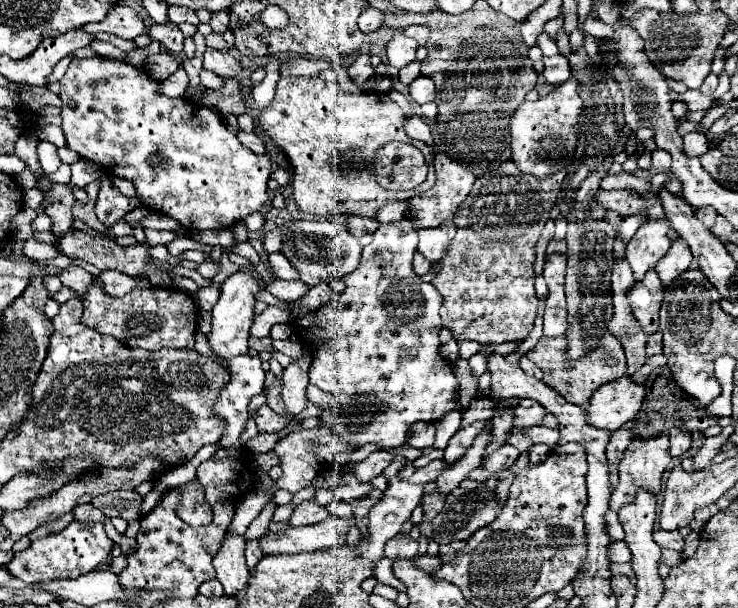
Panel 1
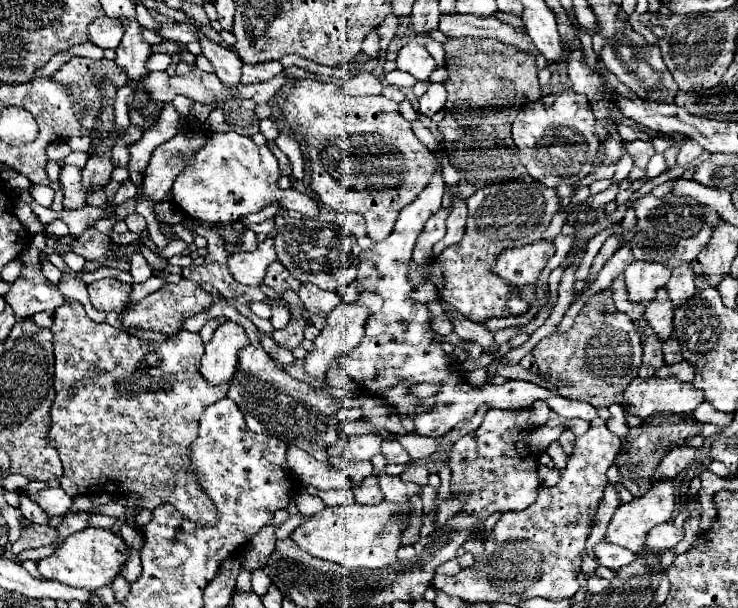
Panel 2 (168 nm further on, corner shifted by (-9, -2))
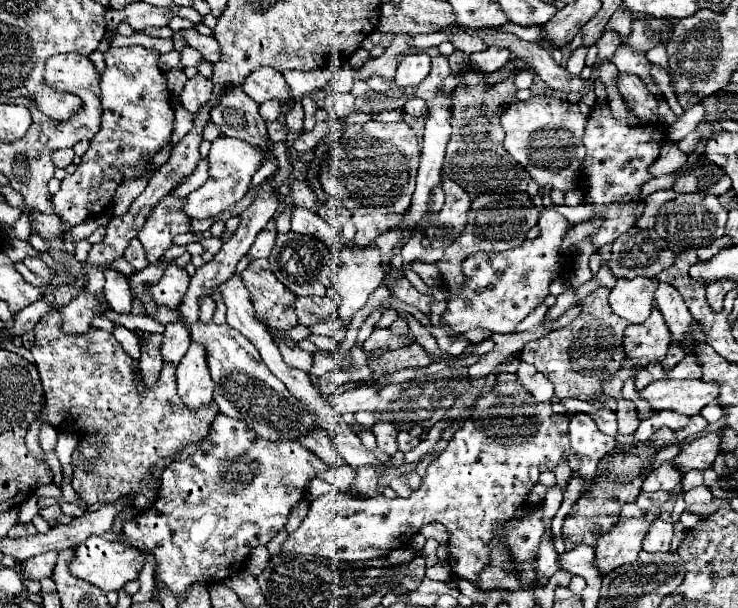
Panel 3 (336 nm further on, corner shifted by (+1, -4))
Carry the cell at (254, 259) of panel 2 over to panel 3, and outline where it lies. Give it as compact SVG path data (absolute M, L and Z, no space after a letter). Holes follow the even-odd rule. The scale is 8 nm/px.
M262 230L262 234L258 234L254 246L250 248L248 256L250 256L252 260L256 260L256 258L268 258L268 256L270 256L270 250L272 250L272 246L274 246L274 238L276 238L276 232L272 232L272 230Z

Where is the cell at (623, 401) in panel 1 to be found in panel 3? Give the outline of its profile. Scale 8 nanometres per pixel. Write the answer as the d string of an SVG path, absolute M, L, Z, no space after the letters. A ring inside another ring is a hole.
M658 380L638 392L654 412L674 410L694 416L718 396L718 386L702 380Z

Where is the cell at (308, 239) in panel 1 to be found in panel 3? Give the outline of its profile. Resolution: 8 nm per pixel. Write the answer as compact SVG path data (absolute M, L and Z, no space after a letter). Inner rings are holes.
M278 232L276 244L270 254L270 268L274 276L294 294L298 296L324 296L328 286L334 284L334 276L340 270L340 260L326 250L326 242L318 242L318 238L310 238L310 234L298 234L298 232Z

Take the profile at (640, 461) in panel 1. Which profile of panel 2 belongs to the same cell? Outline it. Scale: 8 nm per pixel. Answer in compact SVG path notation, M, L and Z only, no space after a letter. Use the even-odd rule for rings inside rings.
M664 480L664 482L654 482L652 488L646 492L646 496L642 498L634 498L634 502L630 504L622 504L618 506L608 530L606 530L606 542L628 548L632 554L640 554L644 548L644 540L646 534L650 532L652 526L656 524L664 524L672 518L676 508L676 496L674 496L674 482Z

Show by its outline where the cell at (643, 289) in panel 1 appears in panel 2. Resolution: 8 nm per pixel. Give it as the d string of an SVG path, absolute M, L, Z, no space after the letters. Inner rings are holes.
M662 288L656 294L656 300L652 300L652 304L646 304L646 312L644 318L648 320L648 326L654 330L654 334L658 336L658 340L668 340L674 332L674 308L672 304L668 304L668 292Z

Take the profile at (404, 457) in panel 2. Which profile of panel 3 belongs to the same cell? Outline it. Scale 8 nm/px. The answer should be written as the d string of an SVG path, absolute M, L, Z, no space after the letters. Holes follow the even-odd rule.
M380 420L378 424L372 426L372 432L376 436L376 442L378 442L378 448L386 454L386 456L394 456L398 452L398 442L396 442L396 436L398 436L398 426L394 426L392 422L386 422L386 420Z

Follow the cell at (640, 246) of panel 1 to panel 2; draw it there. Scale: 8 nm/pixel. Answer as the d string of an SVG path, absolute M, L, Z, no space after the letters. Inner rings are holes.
M632 262L624 270L624 282L628 290L628 300L634 304L652 302L656 292L670 280L670 270L660 268L660 264L640 264Z

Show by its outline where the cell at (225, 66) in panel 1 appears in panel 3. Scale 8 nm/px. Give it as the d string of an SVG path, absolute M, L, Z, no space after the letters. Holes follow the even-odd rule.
M270 66L254 70L244 80L242 90L258 104L262 104L266 100L284 102L286 98L290 98L290 90L288 90L288 84L284 82L282 74L278 70L270 70Z

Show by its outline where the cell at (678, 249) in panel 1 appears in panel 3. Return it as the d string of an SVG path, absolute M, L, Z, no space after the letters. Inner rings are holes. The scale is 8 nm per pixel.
M660 282L658 290L656 290L656 306L660 308L674 340L684 340L684 332L688 330L692 316L686 308L686 304L682 302L682 296L678 294L678 290L674 286L670 286L668 282Z

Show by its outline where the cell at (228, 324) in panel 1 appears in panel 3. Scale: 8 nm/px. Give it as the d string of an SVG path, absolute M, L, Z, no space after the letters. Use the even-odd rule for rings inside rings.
M192 342L180 360L176 370L176 384L180 398L188 408L198 408L212 402L214 382L210 378L210 368L206 362L206 348L198 342Z

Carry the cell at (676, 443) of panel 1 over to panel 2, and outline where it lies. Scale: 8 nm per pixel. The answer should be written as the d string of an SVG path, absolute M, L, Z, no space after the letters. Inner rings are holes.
M676 446L672 452L668 452L668 456L664 456L664 460L660 462L656 474L654 474L654 480L676 480L680 478L686 468L694 462L694 456L696 456L696 450L694 448L688 448L688 446Z

